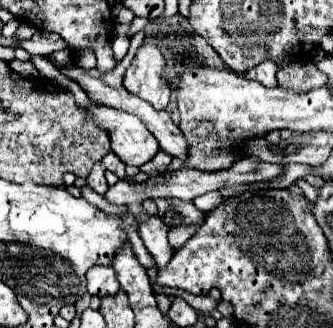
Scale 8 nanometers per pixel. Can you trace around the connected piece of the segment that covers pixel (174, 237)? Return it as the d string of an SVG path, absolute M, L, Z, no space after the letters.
M194 227L194 229L170 229L170 233L168 233L168 241L170 241L170 245L172 245L172 249L176 251L176 249L180 249L194 233L196 233L196 229L198 227Z

